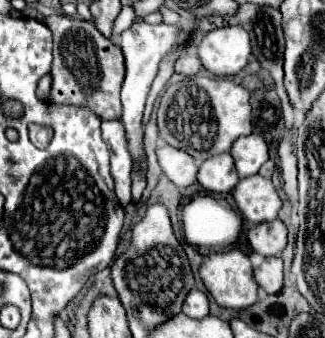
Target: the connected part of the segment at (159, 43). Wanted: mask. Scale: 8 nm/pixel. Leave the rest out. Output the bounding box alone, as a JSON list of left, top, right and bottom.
[119,22,181,168]

